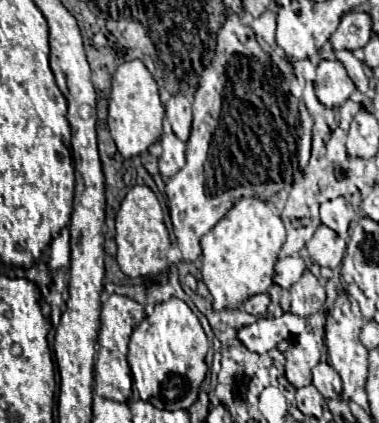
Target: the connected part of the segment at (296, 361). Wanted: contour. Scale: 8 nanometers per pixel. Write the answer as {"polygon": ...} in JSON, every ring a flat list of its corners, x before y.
{"polygon":[[310,329,290,341,286,349,286,377,294,387,306,387,312,383,312,367,320,361,320,347]]}

